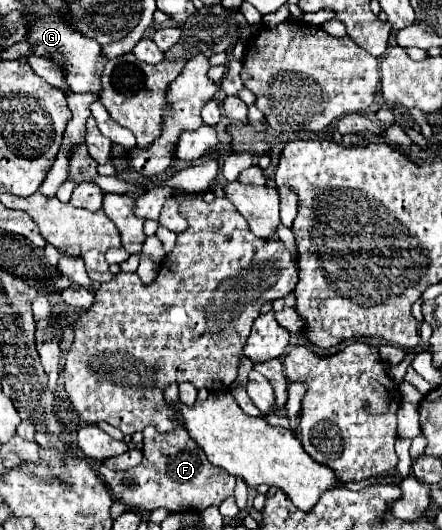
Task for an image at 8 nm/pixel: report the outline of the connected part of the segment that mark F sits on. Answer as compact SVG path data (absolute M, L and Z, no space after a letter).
M152 426L142 430L142 462L126 472L108 472L104 464L98 464L98 474L110 488L116 500L138 512L152 512L166 508L168 512L202 512L208 506L220 506L220 502L234 494L236 478L218 470L206 462L202 450L194 444L184 428L176 428L170 434L158 434Z

